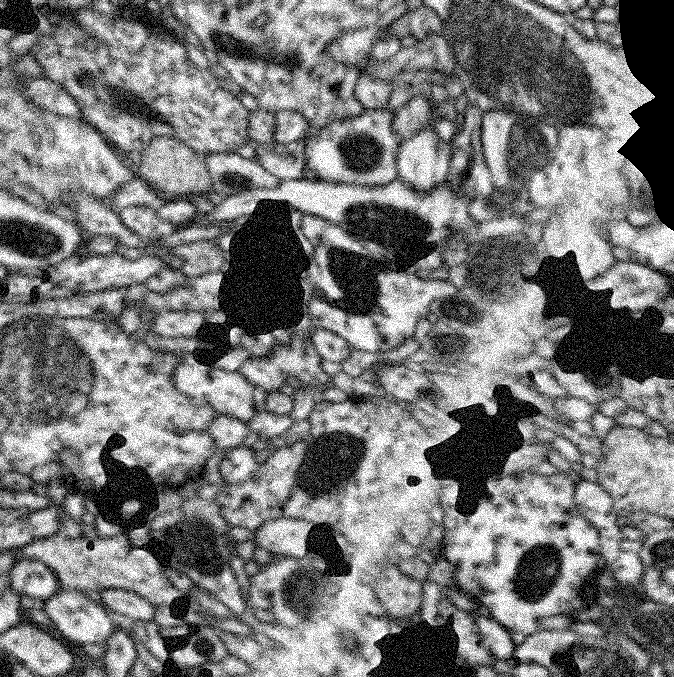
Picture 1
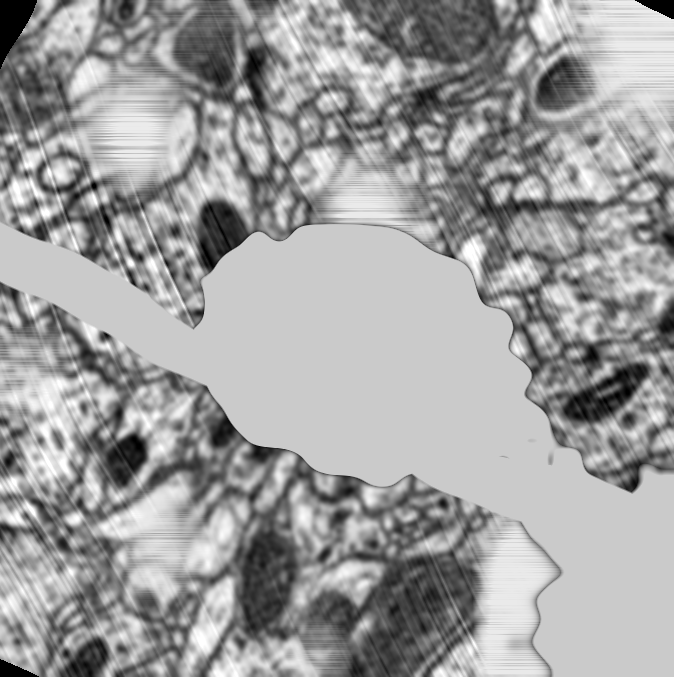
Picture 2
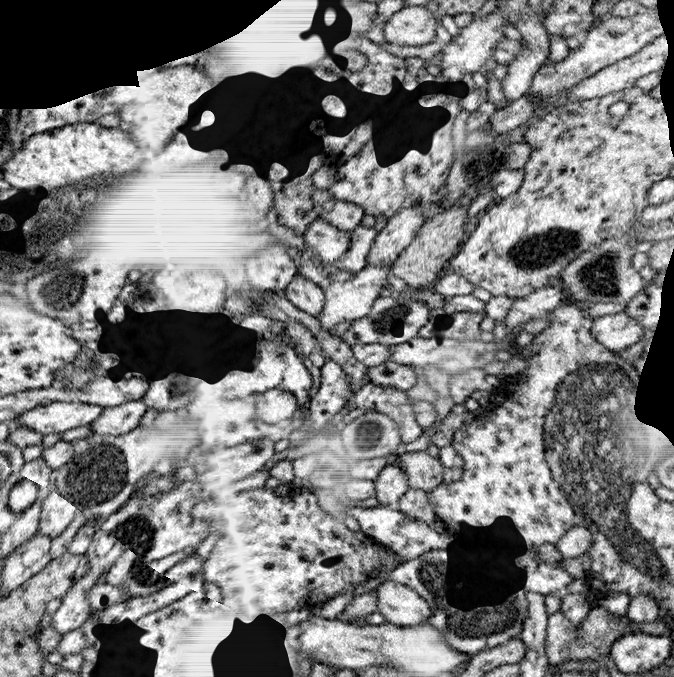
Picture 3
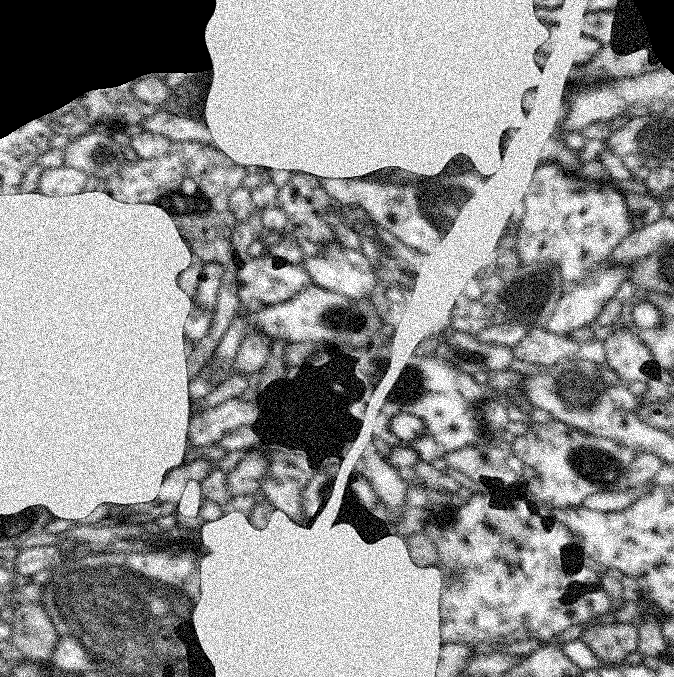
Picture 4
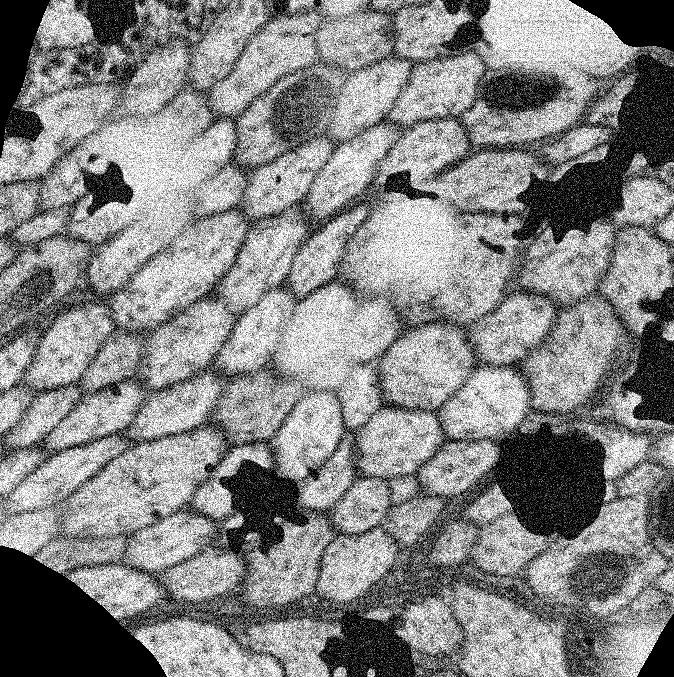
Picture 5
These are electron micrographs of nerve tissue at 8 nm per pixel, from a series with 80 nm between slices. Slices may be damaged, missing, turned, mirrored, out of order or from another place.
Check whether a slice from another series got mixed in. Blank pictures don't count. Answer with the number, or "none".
5

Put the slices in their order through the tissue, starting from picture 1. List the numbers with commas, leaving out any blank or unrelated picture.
1, 2, 4, 3

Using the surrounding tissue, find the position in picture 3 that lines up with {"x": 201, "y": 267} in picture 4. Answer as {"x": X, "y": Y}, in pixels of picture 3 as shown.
{"x": 316, "y": 214}

